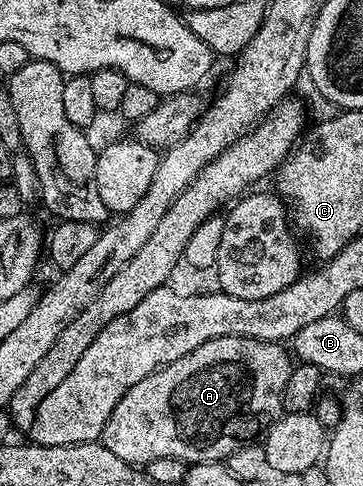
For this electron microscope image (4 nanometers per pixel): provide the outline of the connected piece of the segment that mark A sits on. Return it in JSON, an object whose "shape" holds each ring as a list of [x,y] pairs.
{"shape":[[[214,337],[214,341],[206,341],[204,345],[198,345],[196,349],[186,353],[186,357],[178,357],[178,361],[170,361],[170,365],[159,367],[157,371],[150,373],[150,377],[142,377],[142,381],[138,381],[138,385],[128,390],[122,397],[122,401],[118,401],[118,405],[114,407],[114,413],[110,413],[110,421],[106,421],[106,429],[102,429],[99,442],[104,443],[106,449],[110,449],[110,453],[118,453],[118,457],[122,457],[127,463],[137,465],[146,465],[154,461],[154,457],[174,457],[189,465],[219,463],[227,460],[228,455],[238,448],[257,442],[258,437],[263,436],[268,428],[280,418],[285,410],[283,397],[286,381],[290,377],[293,366],[294,359],[289,348],[280,343],[267,343],[250,337]]]}

